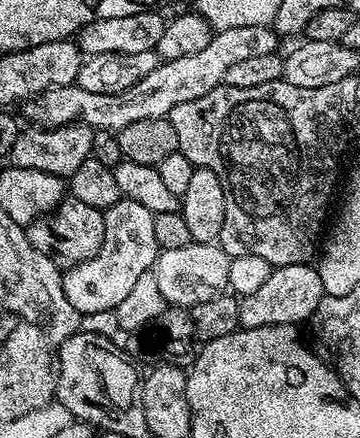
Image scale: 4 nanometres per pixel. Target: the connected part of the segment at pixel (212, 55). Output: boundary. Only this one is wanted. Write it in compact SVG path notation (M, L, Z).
M242 26L214 31L211 43L205 49L158 63L157 68L147 74L143 82L135 82L131 90L123 90L119 94L91 94L91 90L83 90L78 84L68 84L25 101L23 111L29 122L37 126L58 128L80 121L88 128L116 134L123 130L123 126L131 126L131 122L143 122L143 118L168 117L175 106L203 98L203 94L225 83L227 70L231 70L231 66L237 65L242 59L277 52L279 43L281 38L271 26Z

